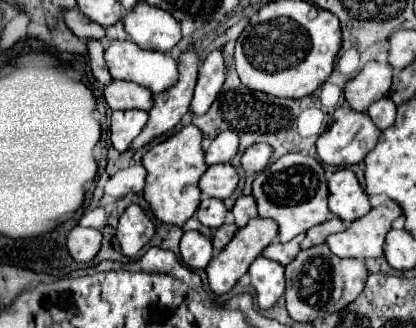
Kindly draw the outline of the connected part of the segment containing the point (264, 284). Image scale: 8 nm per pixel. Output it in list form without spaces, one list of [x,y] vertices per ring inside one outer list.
[[[259,256],[249,268],[251,284],[257,290],[257,304],[259,308],[271,308],[279,296],[285,292],[285,276],[283,266]]]

